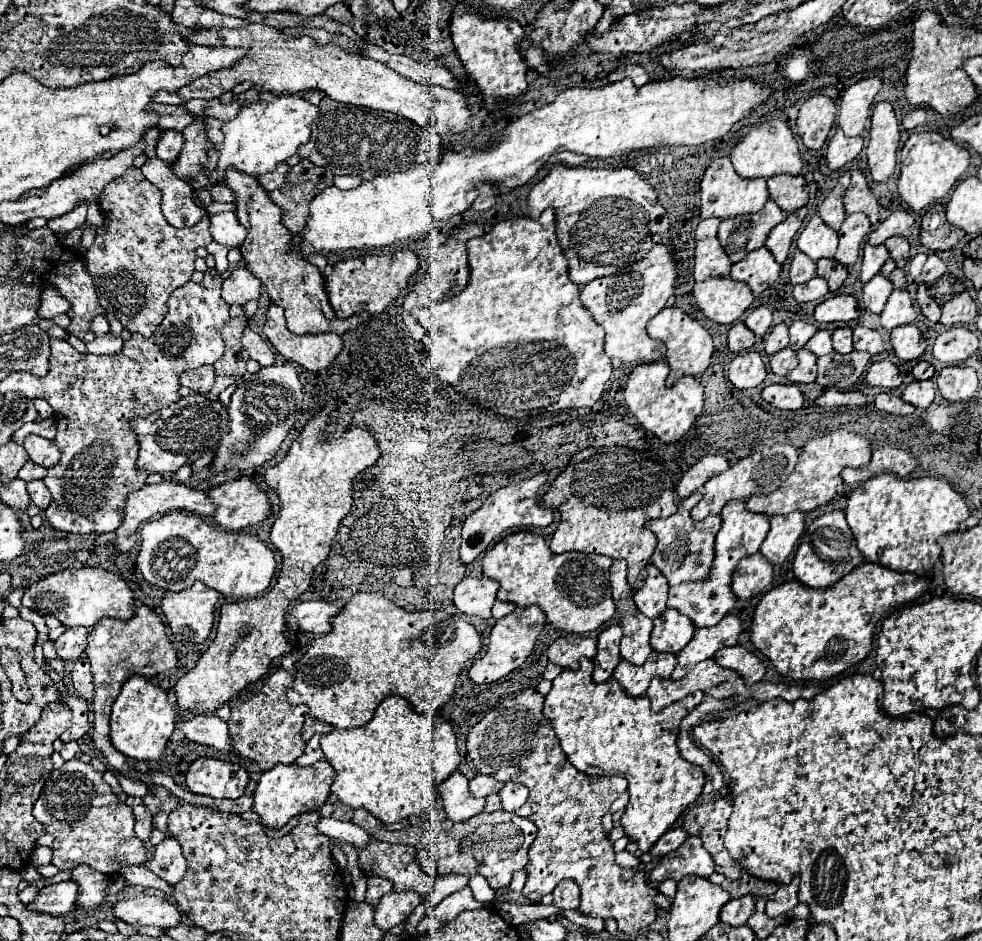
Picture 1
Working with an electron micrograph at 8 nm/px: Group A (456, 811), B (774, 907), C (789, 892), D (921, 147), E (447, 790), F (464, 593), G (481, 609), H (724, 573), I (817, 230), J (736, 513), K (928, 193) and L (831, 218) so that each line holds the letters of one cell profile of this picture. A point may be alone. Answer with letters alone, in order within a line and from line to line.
A E
B C
D K
F G
H J
I
L

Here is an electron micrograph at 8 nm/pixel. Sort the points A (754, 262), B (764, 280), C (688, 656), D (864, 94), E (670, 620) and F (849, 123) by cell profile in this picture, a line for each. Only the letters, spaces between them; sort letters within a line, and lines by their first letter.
A B
C
D F
E

